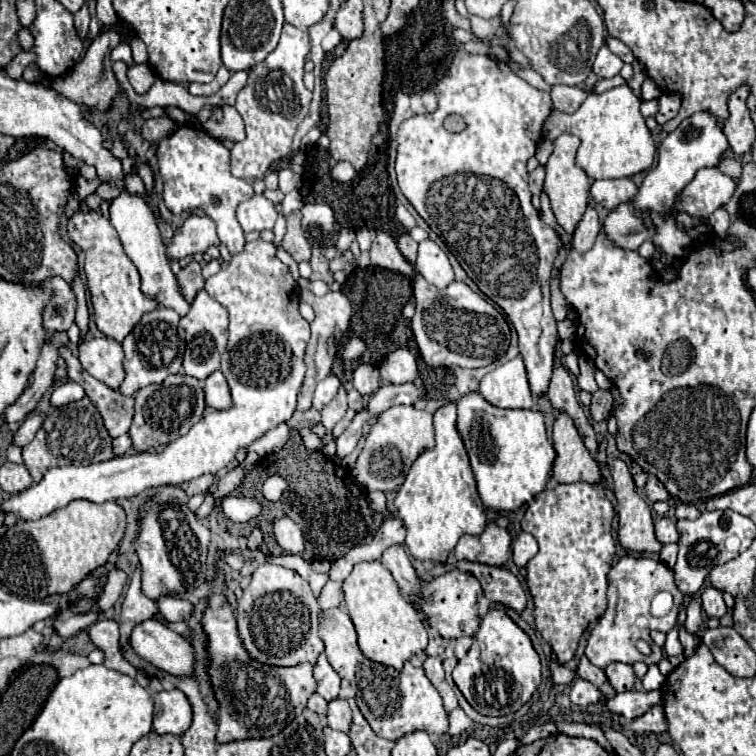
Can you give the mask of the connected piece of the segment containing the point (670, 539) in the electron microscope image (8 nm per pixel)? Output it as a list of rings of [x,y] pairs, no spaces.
[[[667,517],[655,521],[655,537],[661,543],[677,543],[679,535],[677,535],[677,529],[675,529],[675,521],[671,521]]]

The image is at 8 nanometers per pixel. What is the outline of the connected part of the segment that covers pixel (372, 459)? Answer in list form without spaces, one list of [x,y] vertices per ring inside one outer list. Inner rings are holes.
[[[393,405],[379,415],[379,419],[371,425],[371,431],[365,439],[365,445],[357,457],[357,463],[351,471],[353,481],[363,491],[393,491],[401,487],[413,459],[425,449],[433,447],[433,415],[429,411],[415,409],[413,405]]]

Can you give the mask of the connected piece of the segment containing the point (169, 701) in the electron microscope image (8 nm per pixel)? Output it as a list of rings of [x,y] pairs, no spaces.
[[[179,689],[155,693],[153,731],[159,735],[183,735],[191,723],[191,705]]]

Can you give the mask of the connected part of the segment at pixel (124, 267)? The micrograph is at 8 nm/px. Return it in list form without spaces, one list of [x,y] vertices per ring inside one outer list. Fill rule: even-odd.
[[[91,193],[85,199],[85,203],[91,207],[91,213],[73,215],[67,225],[67,231],[71,241],[75,241],[85,253],[85,275],[87,275],[87,287],[91,293],[91,305],[95,311],[93,313],[95,323],[101,333],[121,343],[125,335],[129,335],[129,331],[139,323],[139,319],[145,313],[153,311],[157,303],[141,295],[141,289],[139,289],[141,279],[137,275],[137,267],[133,267],[131,259],[125,255],[121,241],[117,239],[117,231],[113,231],[113,225],[109,223],[109,219],[105,219],[97,211],[101,205],[101,199],[95,193]]]

